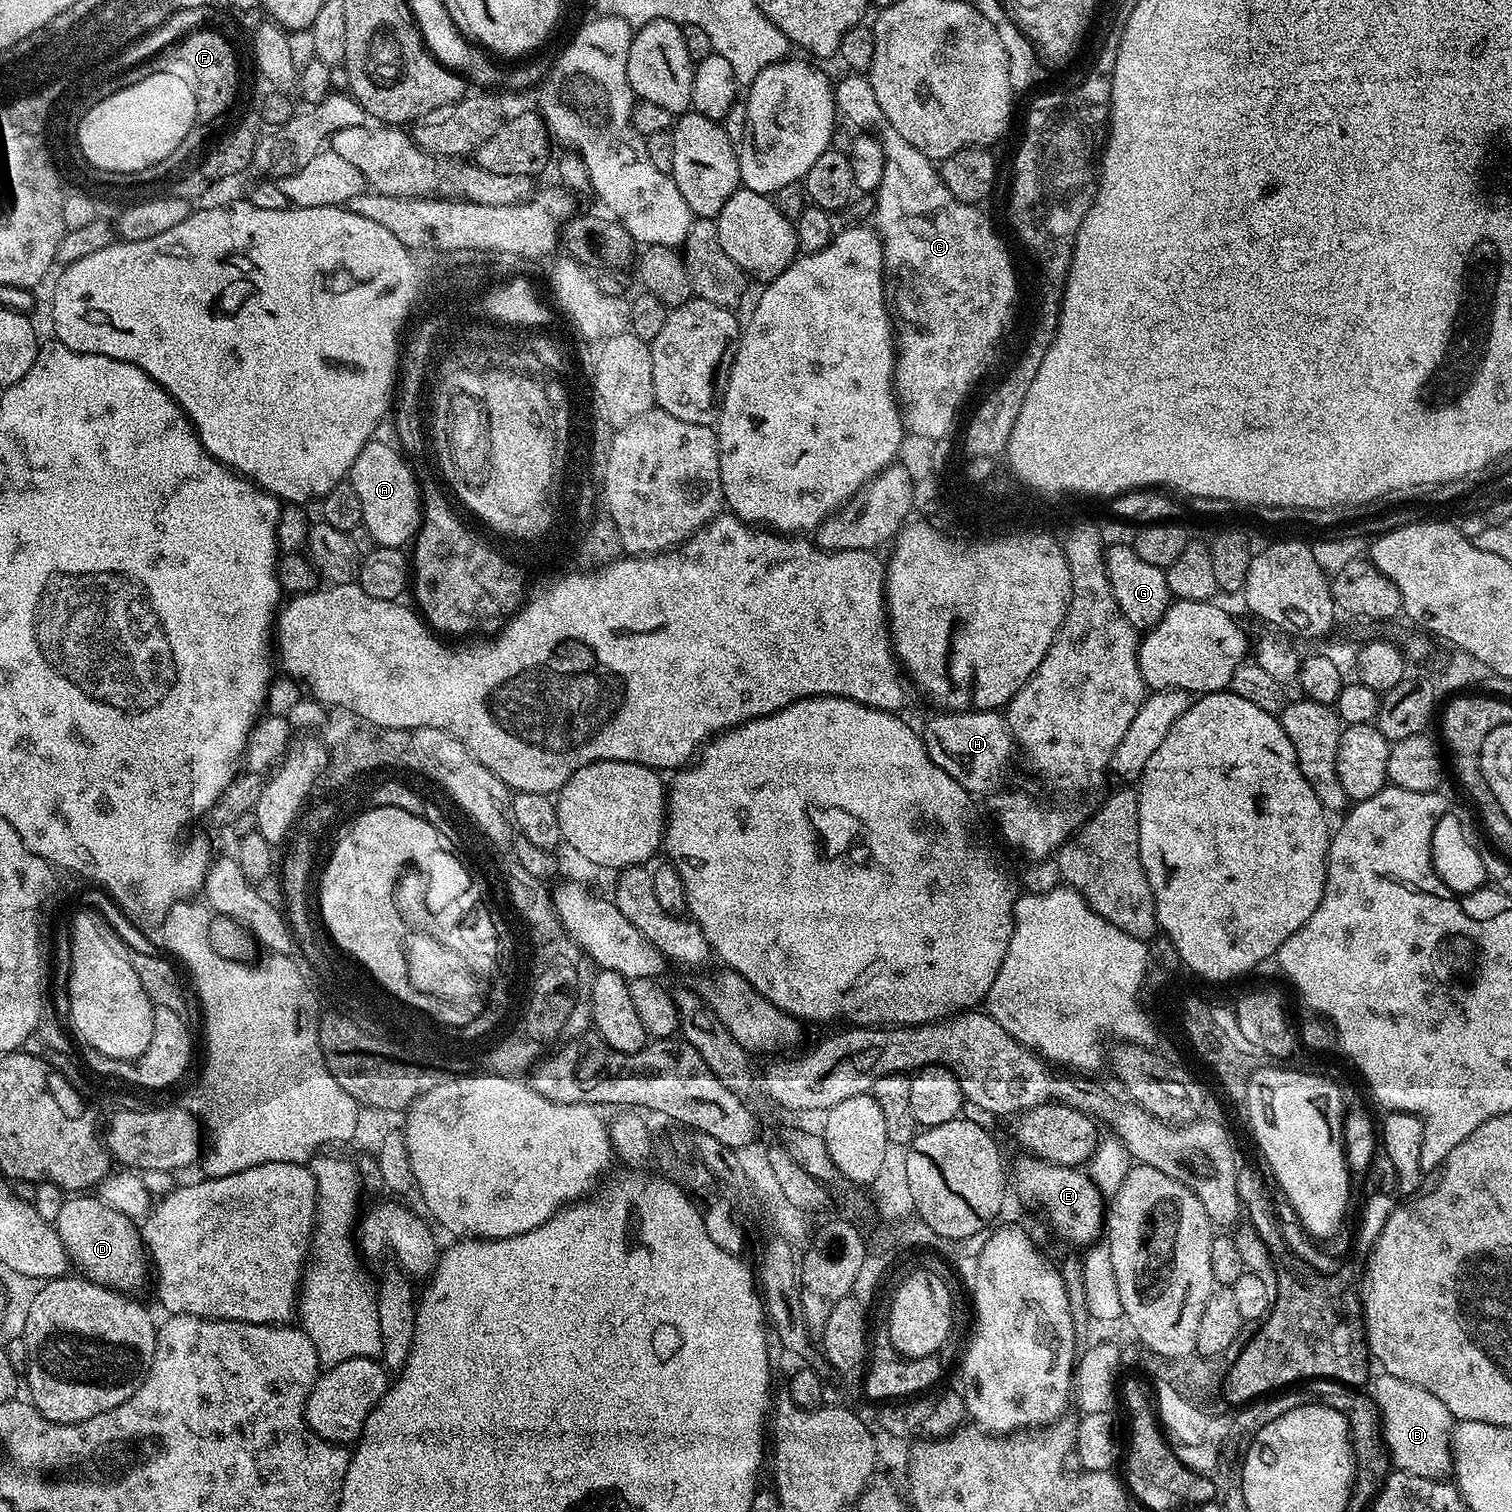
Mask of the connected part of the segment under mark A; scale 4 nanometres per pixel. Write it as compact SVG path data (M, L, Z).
M373 438L366 446L362 446L358 458L354 458L350 483L358 493L358 499L362 501L363 525L370 532L374 544L382 548L403 549L420 530L422 488L419 483L416 485L416 476L412 473L411 466L400 457L401 449L396 446L391 448L386 441L380 439Z

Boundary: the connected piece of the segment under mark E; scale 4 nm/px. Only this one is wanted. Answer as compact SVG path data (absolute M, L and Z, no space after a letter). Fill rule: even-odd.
M1020 1154L1016 1165L1013 1168L1011 1165L1010 1180L1016 1183L1016 1192L1022 1199L1044 1208L1044 1216L1058 1239L1083 1246L1091 1246L1101 1239L1106 1228L1106 1200L1087 1171Z

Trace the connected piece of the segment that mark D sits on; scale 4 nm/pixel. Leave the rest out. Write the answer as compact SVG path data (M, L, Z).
M69 1195L58 1211L54 1227L68 1251L71 1267L83 1279L105 1284L125 1294L135 1293L135 1288L142 1287L147 1276L149 1279L150 1260L137 1221L112 1209L95 1195Z

